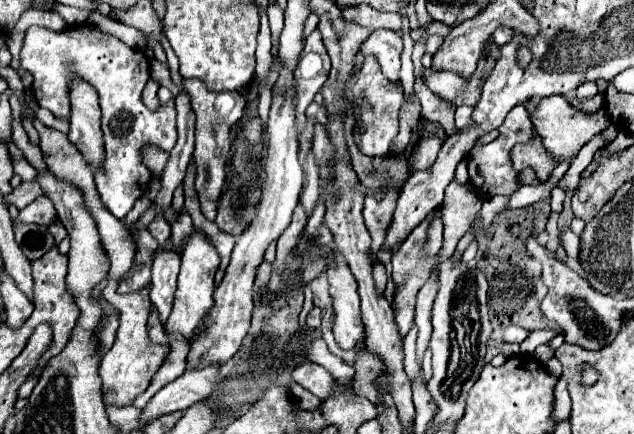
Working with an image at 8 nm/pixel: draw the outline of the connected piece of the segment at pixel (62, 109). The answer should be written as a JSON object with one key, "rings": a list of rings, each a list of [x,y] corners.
{"rings":[[[30,26],[20,50],[20,64],[34,76],[32,88],[38,104],[52,110],[56,116],[70,114],[66,74],[68,62],[74,62],[74,72],[94,86],[100,96],[104,160],[100,166],[94,166],[92,172],[102,204],[120,220],[144,194],[150,182],[150,170],[140,160],[140,148],[144,144],[158,144],[168,152],[176,144],[176,110],[168,104],[160,106],[158,112],[150,112],[142,104],[142,90],[148,82],[148,60],[142,52],[126,46],[116,36],[104,34],[92,26],[70,26],[62,32]]]}

